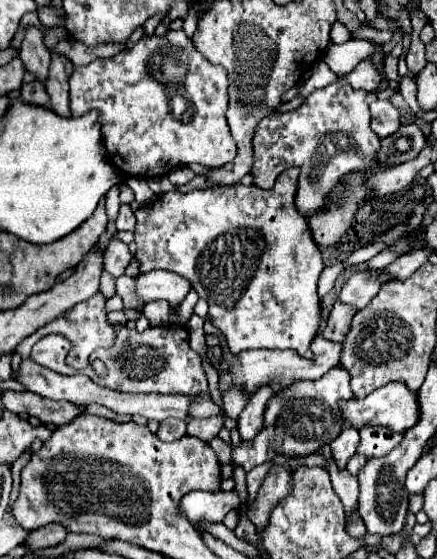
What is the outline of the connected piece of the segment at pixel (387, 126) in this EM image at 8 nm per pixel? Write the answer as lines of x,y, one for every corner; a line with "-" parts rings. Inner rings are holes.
372,100
370,112
372,112
372,124
370,126
380,138
392,136
402,124
400,112
390,100

